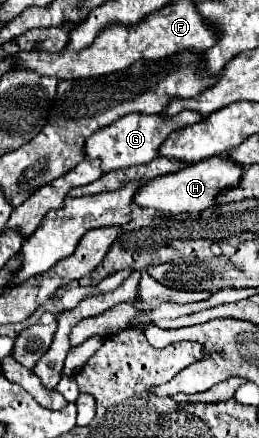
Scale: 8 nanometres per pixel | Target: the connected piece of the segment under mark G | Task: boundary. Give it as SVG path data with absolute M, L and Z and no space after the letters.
M182 111L174 117L168 115L146 115L146 113L130 113L128 117L120 117L112 125L96 131L88 141L86 141L86 157L88 159L102 159L102 169L104 173L114 171L114 169L124 169L132 165L146 165L150 163L156 155L160 145L168 139L168 135L180 127L194 125L202 121L204 115L196 111Z

